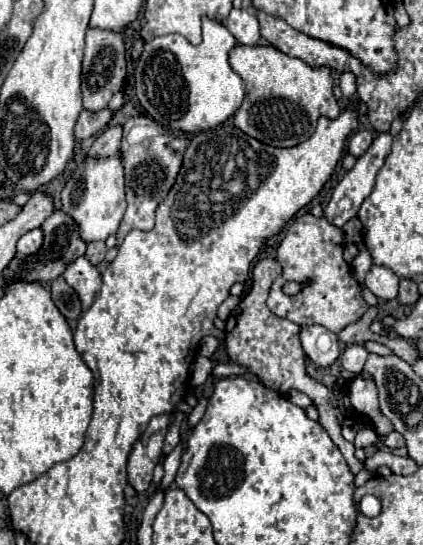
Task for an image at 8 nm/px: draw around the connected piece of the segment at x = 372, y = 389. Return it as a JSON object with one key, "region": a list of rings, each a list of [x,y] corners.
{"region":[[[354,377],[348,383],[348,391],[346,391],[348,399],[350,399],[350,407],[356,415],[364,415],[370,419],[370,423],[374,425],[378,437],[386,437],[388,433],[394,431],[392,421],[382,415],[380,407],[378,407],[378,389],[376,383],[372,379],[364,379],[364,377]]]}

